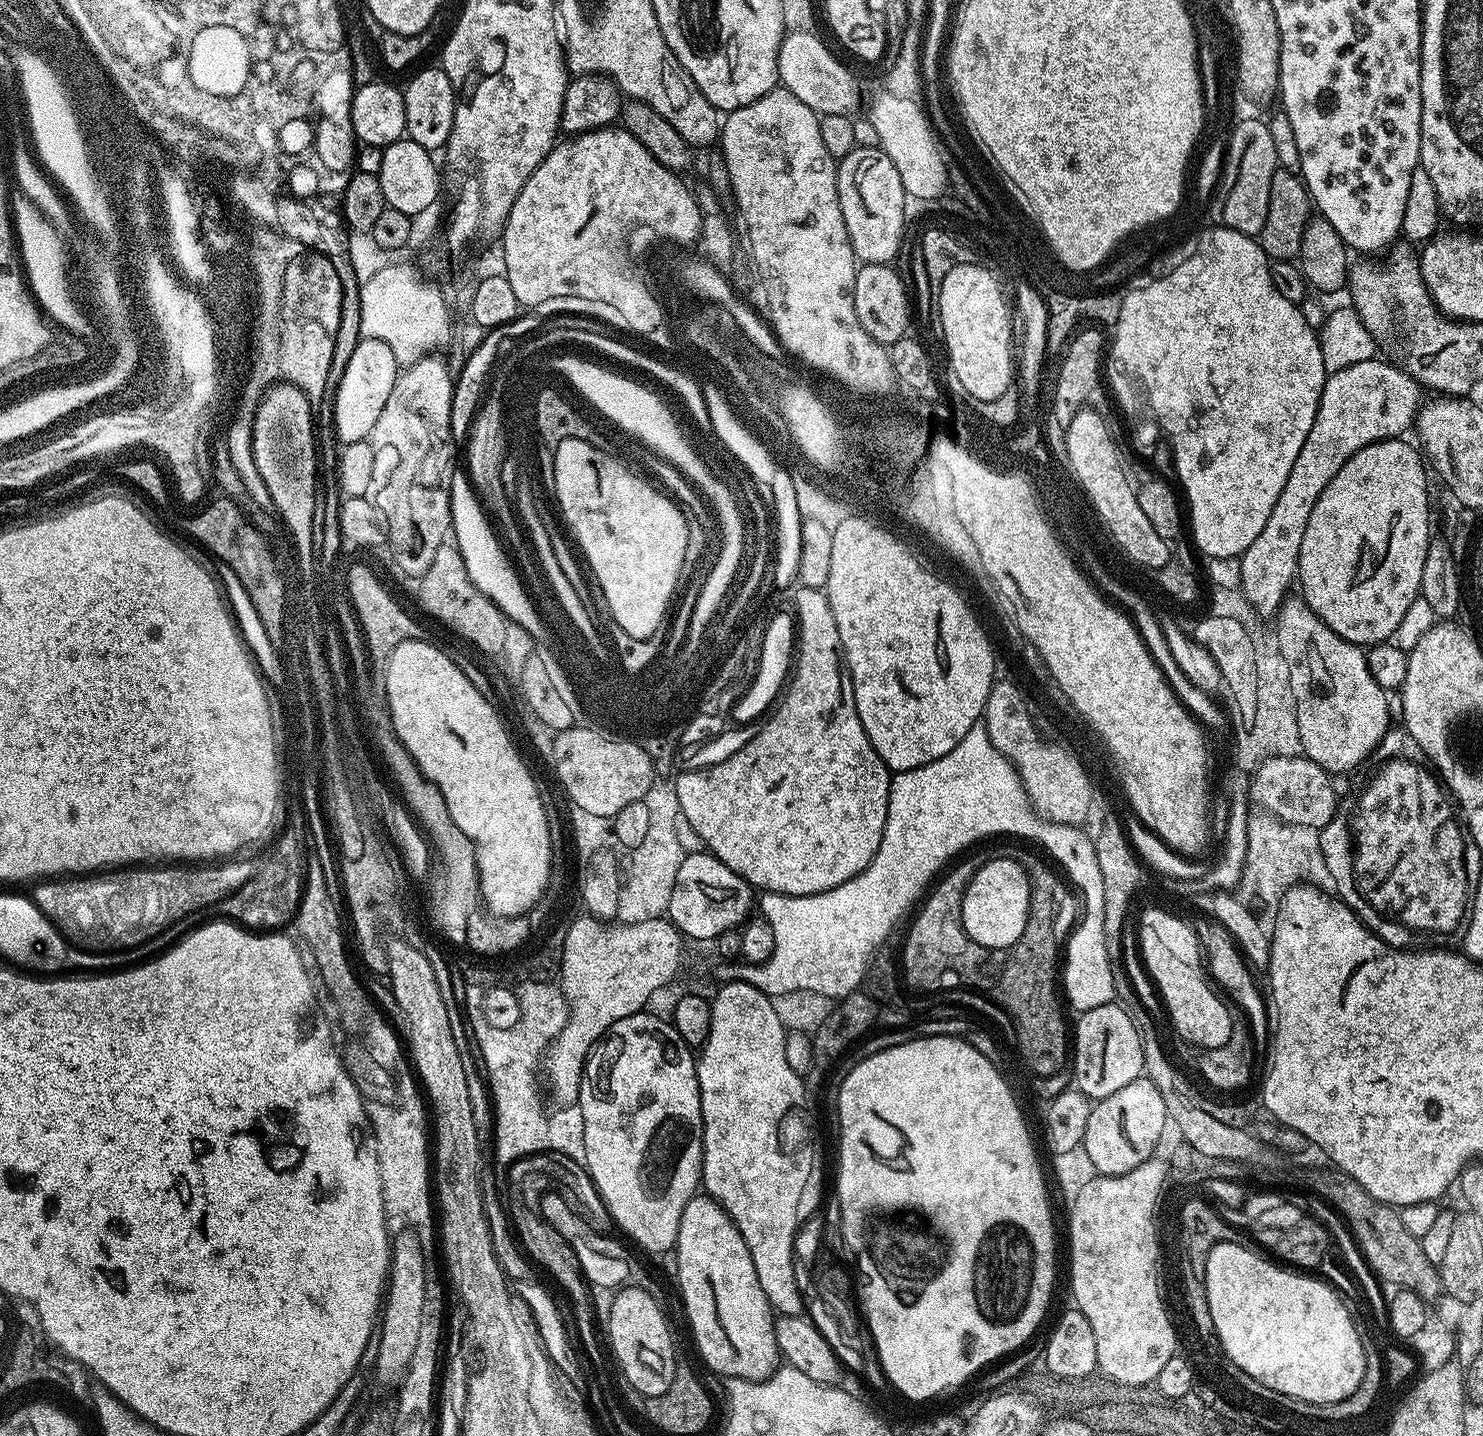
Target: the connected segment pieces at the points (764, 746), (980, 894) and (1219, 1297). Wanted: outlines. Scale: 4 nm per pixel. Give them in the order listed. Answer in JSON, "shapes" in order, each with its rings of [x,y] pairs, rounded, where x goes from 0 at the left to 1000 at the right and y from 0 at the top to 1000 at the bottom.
{"shapes":[[[[537,409],[536,412],[535,431],[538,435],[538,451],[535,454],[535,467],[531,474],[527,487],[523,491],[520,498],[513,503],[512,510],[499,522],[492,524],[489,530],[477,534],[467,534],[465,536],[467,538],[461,538],[459,541],[457,540],[454,543],[454,552],[459,559],[459,567],[462,568],[465,575],[468,575],[468,578],[476,588],[477,593],[484,597],[490,604],[495,606],[495,609],[500,610],[505,617],[515,621],[527,621],[531,624],[546,624],[556,621],[576,611],[581,606],[584,606],[584,603],[587,603],[589,595],[592,595],[592,589],[596,583],[597,567],[599,566],[600,538],[599,534],[595,531],[595,528],[592,528],[592,525],[579,500],[579,492],[576,489],[576,481],[575,480],[575,470],[572,468],[572,464],[569,461],[569,455],[565,444],[565,436],[562,433],[562,428],[560,425],[558,414],[552,409]]],[[[684,597],[680,599],[664,598],[661,605],[655,609],[650,620],[649,639],[651,650],[657,656],[670,662],[682,661],[686,656],[692,645],[695,631],[695,617],[690,604]]],[[[826,865],[819,866],[817,868],[815,877],[813,879],[811,894],[815,900],[815,914],[818,919],[819,926],[821,928],[821,932],[825,939],[826,944],[835,952],[840,953],[843,960],[851,962],[851,965],[856,965],[856,968],[862,968],[865,971],[870,971],[873,974],[880,976],[886,976],[887,978],[891,976],[902,976],[905,974],[913,971],[913,968],[916,968],[916,965],[920,959],[920,941],[918,940],[918,935],[916,930],[916,927],[914,925],[914,921],[912,920],[911,915],[908,914],[908,909],[898,894],[890,890],[884,891],[882,887],[877,887],[876,885],[869,884],[866,882],[864,882],[857,880],[854,875],[849,875],[848,873],[844,872],[842,869],[838,869],[836,865]]]]}

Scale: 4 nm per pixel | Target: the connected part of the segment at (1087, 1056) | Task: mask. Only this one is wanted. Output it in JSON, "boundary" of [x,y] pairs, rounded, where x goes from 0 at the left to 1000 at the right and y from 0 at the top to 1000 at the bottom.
{"boundary":[[[755,698],[744,699],[734,705],[728,705],[728,711],[724,713],[725,757],[738,767],[757,759],[762,753],[769,751],[771,745],[771,732],[767,717]]]}

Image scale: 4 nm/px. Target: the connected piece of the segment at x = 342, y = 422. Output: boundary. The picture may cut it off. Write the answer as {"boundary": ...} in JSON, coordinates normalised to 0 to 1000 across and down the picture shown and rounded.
{"boundary":[[[243,236],[239,247],[236,247],[236,252],[231,260],[229,267],[225,270],[227,273],[227,301],[229,303],[230,310],[238,309],[250,304],[252,294],[255,294],[255,288],[258,288],[258,283],[260,283],[260,277],[263,277],[263,272],[266,270],[268,261],[268,254],[263,241],[260,241],[260,238]]]}

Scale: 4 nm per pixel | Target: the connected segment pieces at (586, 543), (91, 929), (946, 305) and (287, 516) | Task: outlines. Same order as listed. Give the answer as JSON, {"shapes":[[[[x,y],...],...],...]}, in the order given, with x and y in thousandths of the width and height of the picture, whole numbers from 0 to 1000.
{"shapes":[[[[383,307],[382,308],[378,309],[377,317],[376,318],[376,334],[377,335],[378,346],[380,350],[380,354],[377,357],[379,360],[380,364],[382,366],[384,368],[386,367],[385,373],[387,374],[388,373],[388,378],[390,380],[391,378],[390,384],[392,385],[394,384],[393,389],[395,391],[396,389],[396,395],[398,396],[399,395],[399,400],[401,402],[402,400],[402,404],[405,406],[405,409],[406,412],[406,417],[410,421],[410,423],[414,428],[414,433],[417,433],[417,436],[419,436],[419,439],[422,442],[425,442],[428,444],[431,446],[434,446],[437,443],[441,442],[444,439],[444,436],[450,430],[452,424],[450,420],[453,416],[454,412],[456,412],[456,403],[459,402],[459,398],[461,393],[461,387],[464,384],[464,377],[465,375],[465,371],[464,371],[464,362],[461,360],[461,357],[452,348],[450,345],[447,345],[444,341],[440,337],[436,337],[432,331],[428,331],[425,327],[421,323],[417,323],[413,318],[409,318],[408,313],[405,311],[401,314],[399,312],[396,312],[395,309],[388,308],[388,307]]],[[[154,597],[150,600],[141,601],[140,603],[86,603],[83,606],[73,606],[69,609],[57,609],[53,611],[32,611],[24,616],[25,618],[23,619],[22,621],[20,621],[20,625],[26,632],[27,632],[27,636],[30,637],[34,643],[37,643],[43,653],[45,653],[49,658],[68,664],[76,664],[78,664],[78,660],[92,660],[94,657],[94,659],[99,658],[100,655],[104,654],[107,650],[111,649],[117,642],[120,642],[123,639],[125,639],[131,635],[137,636],[138,634],[138,632],[142,632],[142,630],[143,632],[148,630],[150,625],[152,625],[156,621],[160,621],[163,616],[171,609],[174,602],[173,600],[159,598],[162,597]]],[[[649,184],[649,185],[643,185],[643,188],[641,188],[641,191],[638,191],[638,194],[633,202],[633,226],[634,223],[634,228],[637,231],[637,240],[639,242],[639,251],[642,253],[641,261],[648,266],[649,269],[653,272],[655,277],[662,279],[673,278],[674,276],[678,274],[680,271],[682,271],[684,267],[684,247],[682,249],[682,220],[680,218],[680,213],[681,216],[681,212],[678,208],[678,204],[676,200],[675,196],[672,194],[672,193],[671,195],[671,194],[669,193],[669,189],[670,187],[668,186],[664,186],[659,184]]],[[[192,266],[187,269],[181,270],[175,281],[170,297],[170,318],[173,323],[174,329],[179,336],[183,353],[187,357],[188,361],[192,362],[199,370],[202,381],[205,385],[210,384],[210,377],[212,373],[212,364],[214,363],[214,348],[213,351],[213,304],[210,302],[210,284],[206,274],[196,266]]]]}

